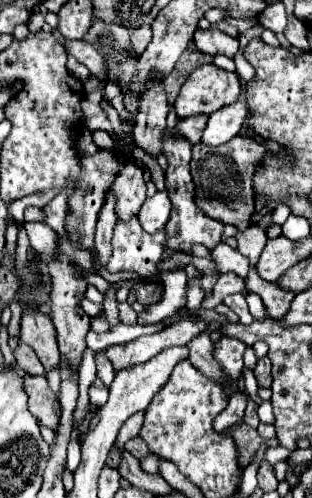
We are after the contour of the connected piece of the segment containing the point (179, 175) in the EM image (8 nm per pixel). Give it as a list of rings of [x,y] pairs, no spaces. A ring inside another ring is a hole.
[[[172,108],[168,114],[168,130],[166,130],[166,144],[164,144],[164,156],[168,158],[166,190],[168,190],[168,198],[172,202],[172,212],[164,226],[164,232],[166,232],[164,260],[170,258],[174,252],[192,254],[192,244],[202,244],[208,250],[214,250],[214,246],[218,246],[222,242],[222,230],[224,230],[224,226],[218,220],[212,220],[194,204],[194,182],[190,176],[190,166],[188,166],[190,154],[192,154],[192,144],[186,144],[186,140],[174,140],[174,136],[170,136],[170,128],[174,128],[174,124],[178,124],[178,116],[174,116],[174,108]]]

